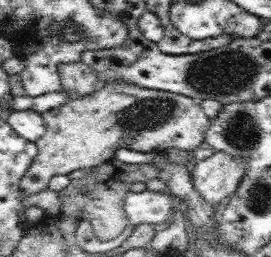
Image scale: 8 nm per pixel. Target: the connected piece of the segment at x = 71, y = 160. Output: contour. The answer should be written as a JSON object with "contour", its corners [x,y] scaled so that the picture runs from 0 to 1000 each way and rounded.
{"contour":[[[450,311],[395,315],[336,366],[266,377],[210,420],[181,424],[159,444],[166,514],[129,549],[140,603],[125,611],[111,658],[96,665],[74,708],[89,770],[103,759],[162,743],[181,704],[207,677],[251,681],[280,658],[328,658],[421,619],[421,591],[443,576],[487,580],[524,595],[594,595],[620,576],[649,576],[690,591],[734,576],[753,549],[760,510],[775,502],[779,463],[745,428],[742,405],[661,362],[627,362],[576,346],[546,346],[509,327]]]}

